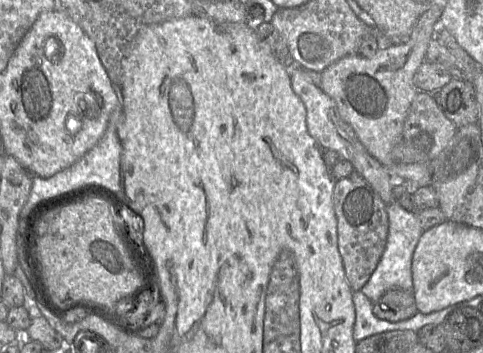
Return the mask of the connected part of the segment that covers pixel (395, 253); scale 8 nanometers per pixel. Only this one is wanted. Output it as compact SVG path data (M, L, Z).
M397 202L388 204L386 210L389 217L386 247L375 271L361 289L372 302L375 302L386 291L394 288L413 292L412 258L419 239L424 232L417 216Z

